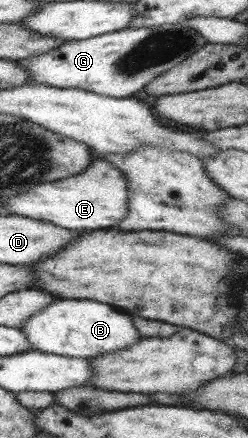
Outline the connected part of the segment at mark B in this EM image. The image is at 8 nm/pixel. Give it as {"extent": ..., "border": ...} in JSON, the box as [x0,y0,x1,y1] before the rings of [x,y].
{"extent":[21,299,141,359],"border":[[[57,299],[32,314],[23,324],[21,332],[31,344],[31,350],[71,358],[91,359],[131,346],[141,338],[132,317],[102,302],[91,300]]]}

